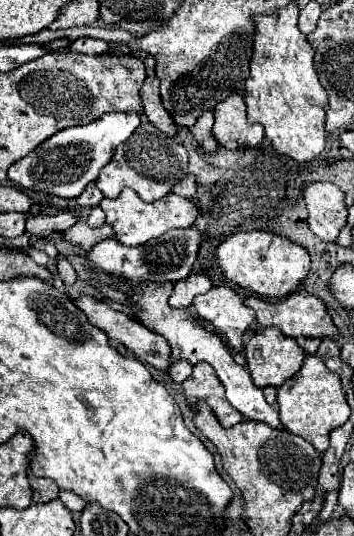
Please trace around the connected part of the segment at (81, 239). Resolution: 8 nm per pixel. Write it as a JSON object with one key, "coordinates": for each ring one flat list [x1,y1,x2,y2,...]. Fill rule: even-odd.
{"coordinates":[[77,221,71,229,67,229,63,233,63,237,75,245,81,245,85,251,91,249,91,245,95,245,97,241,103,241,107,237,113,237,113,229,109,225,103,225,99,229,89,227,85,221]]}

